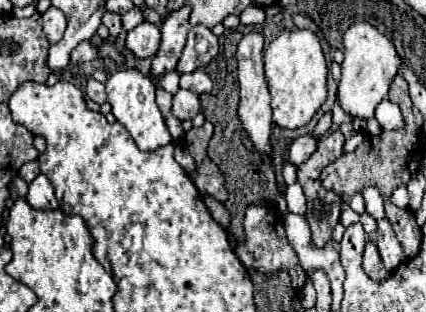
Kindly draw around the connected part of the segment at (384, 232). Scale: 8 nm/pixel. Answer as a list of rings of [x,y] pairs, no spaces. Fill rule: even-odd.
[[[387,219],[377,221],[377,233],[375,235],[377,235],[375,237],[377,239],[375,245],[379,249],[379,255],[381,255],[383,263],[385,263],[385,269],[387,271],[395,271],[407,257],[405,257],[403,247],[401,247],[401,243],[399,243],[397,235],[393,233],[393,229],[391,229]]]

